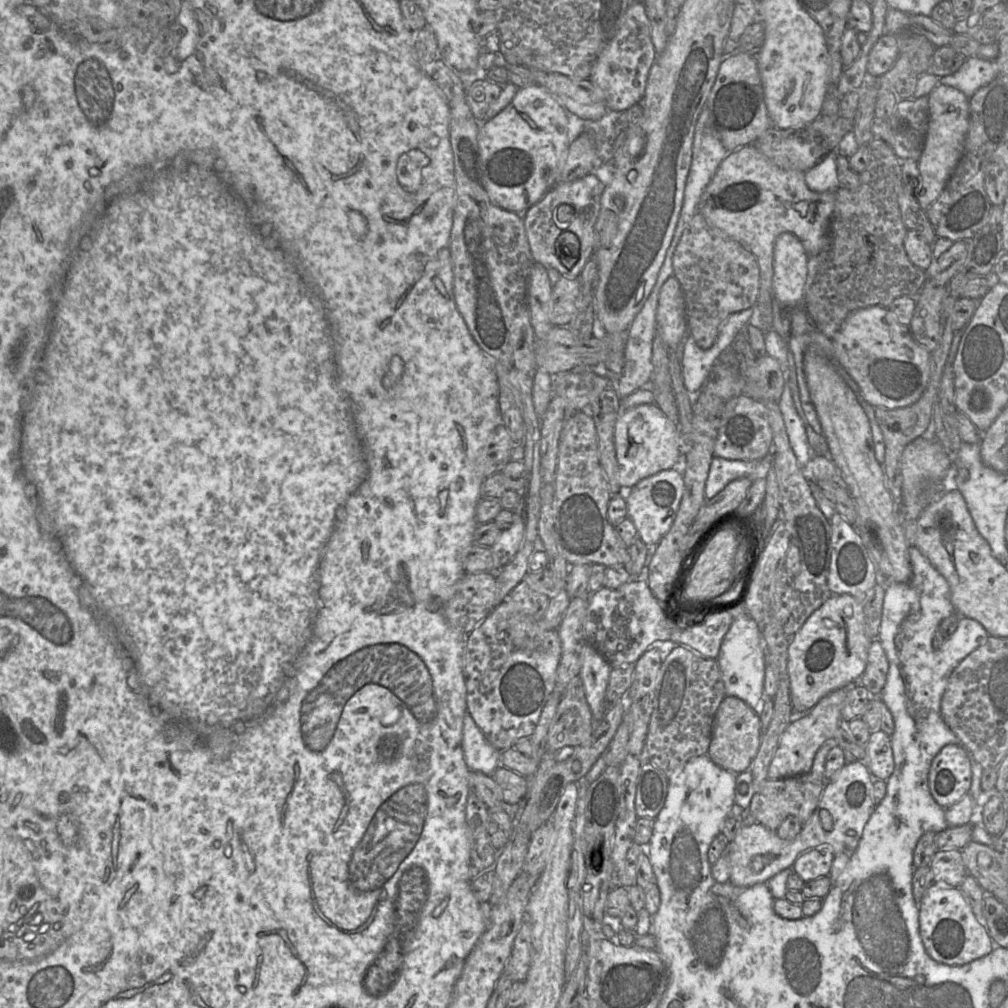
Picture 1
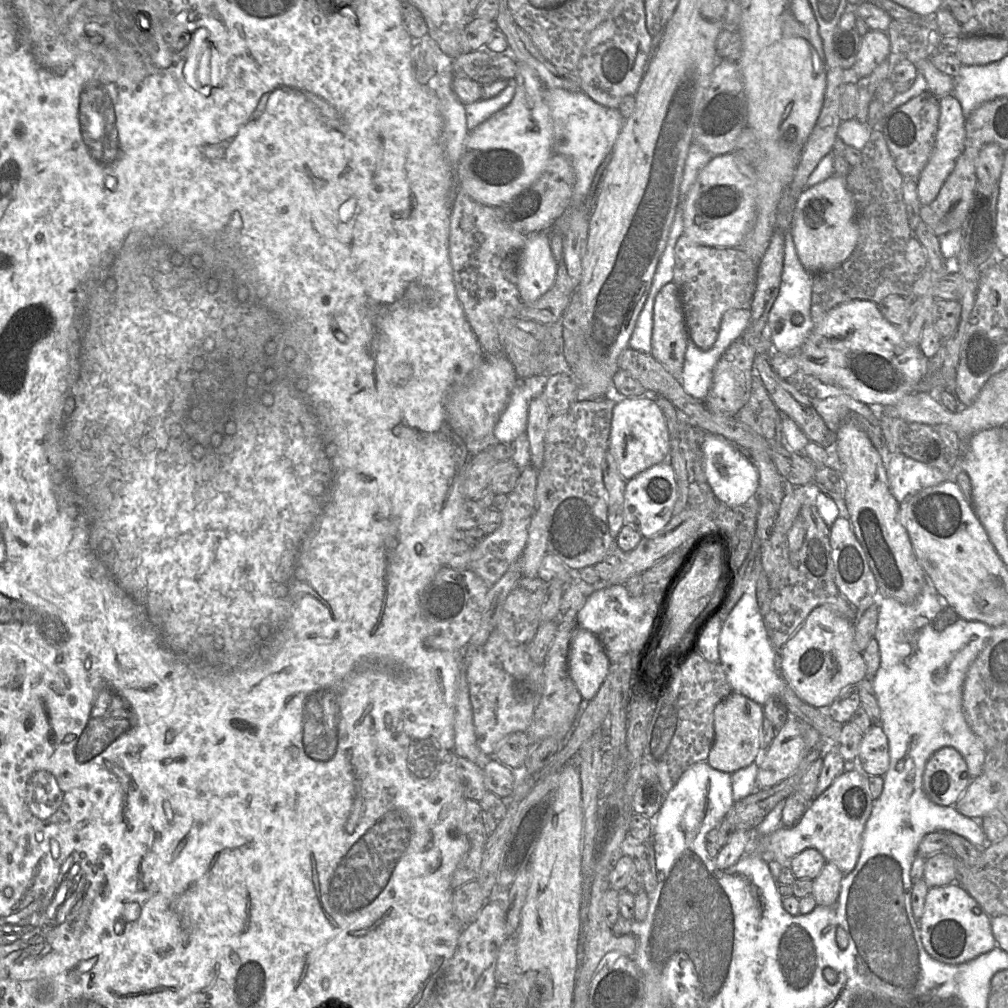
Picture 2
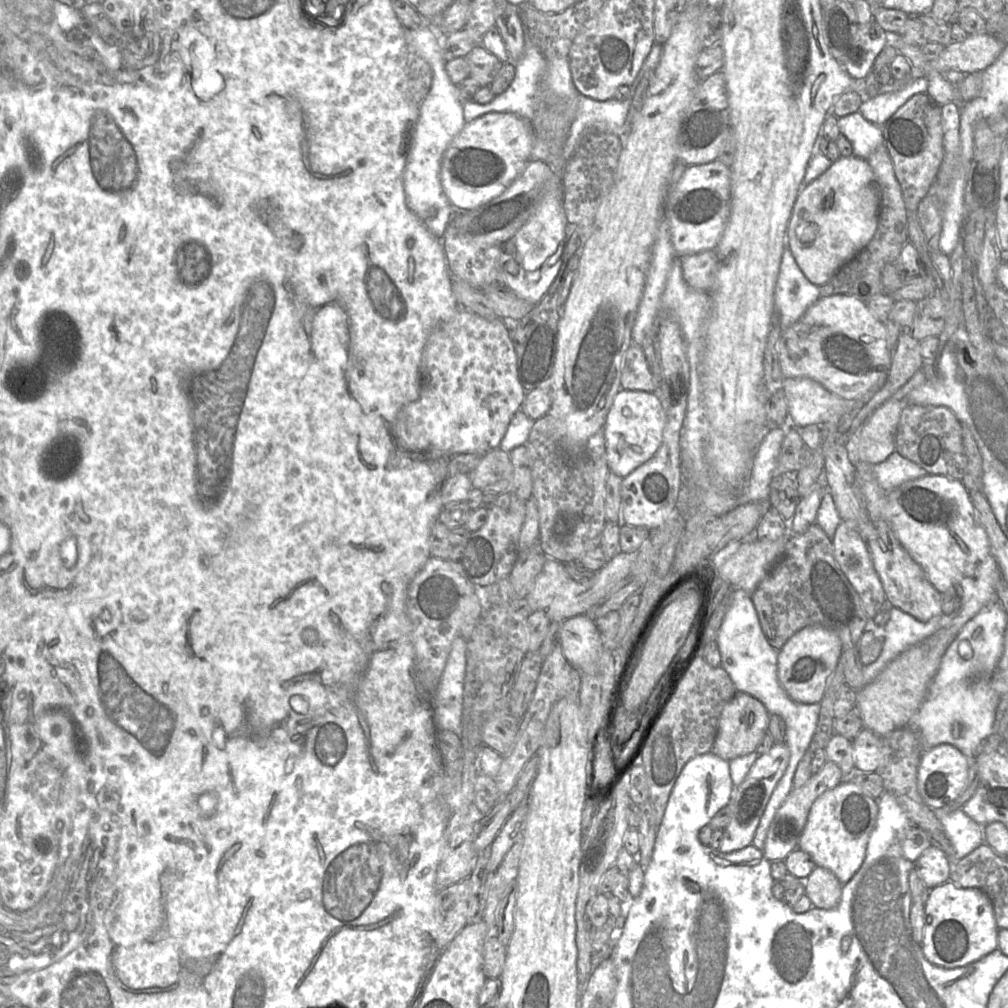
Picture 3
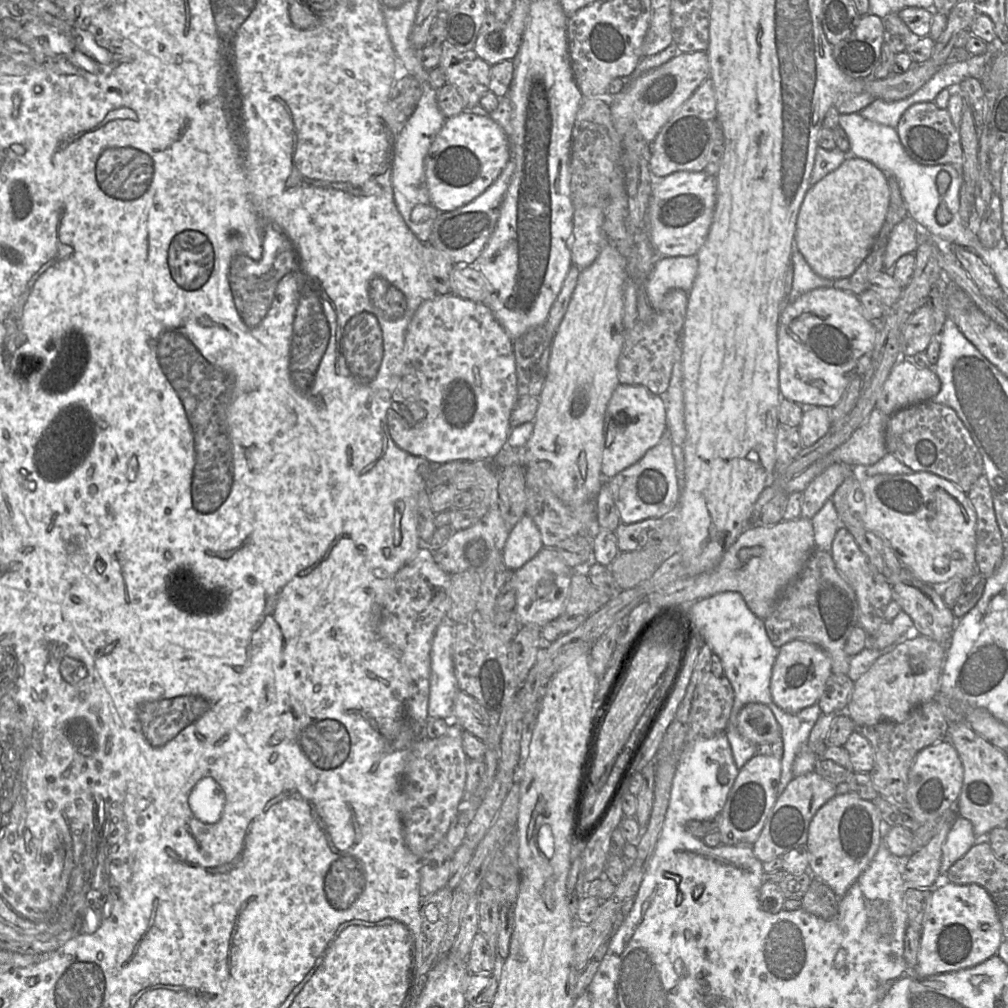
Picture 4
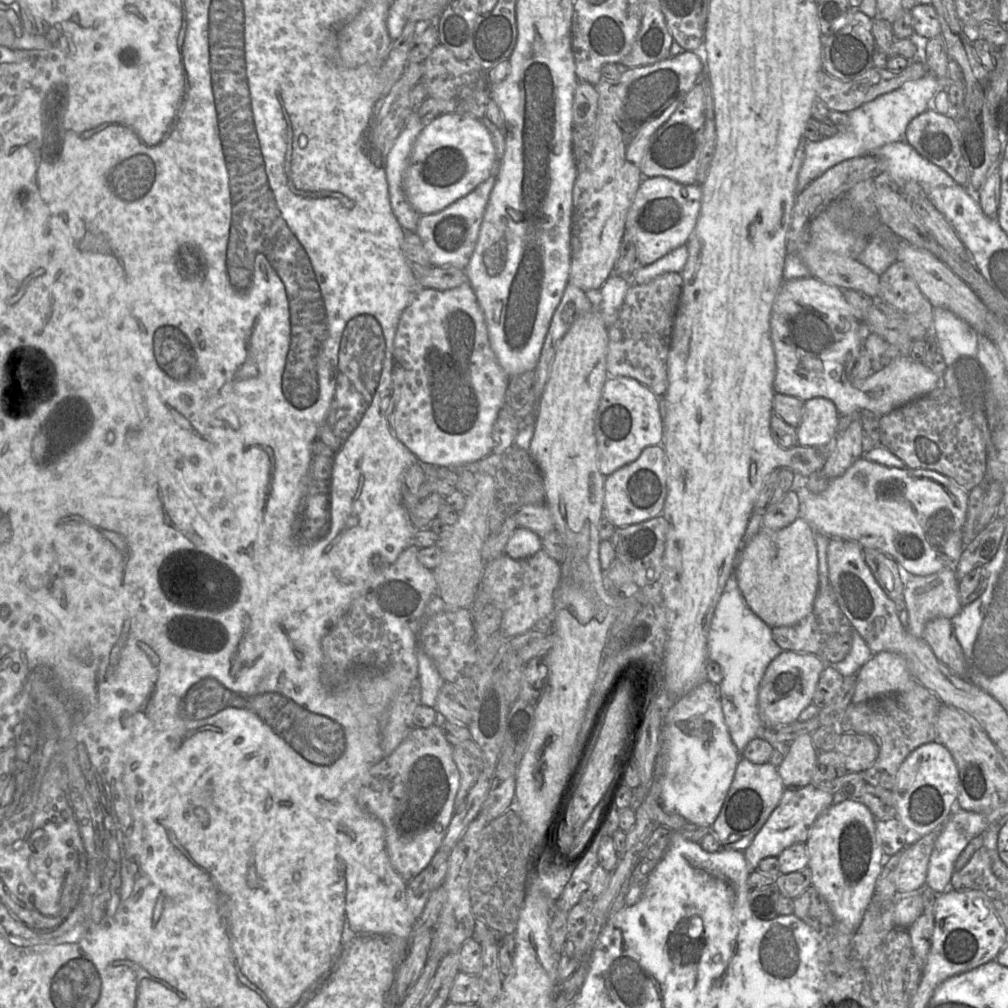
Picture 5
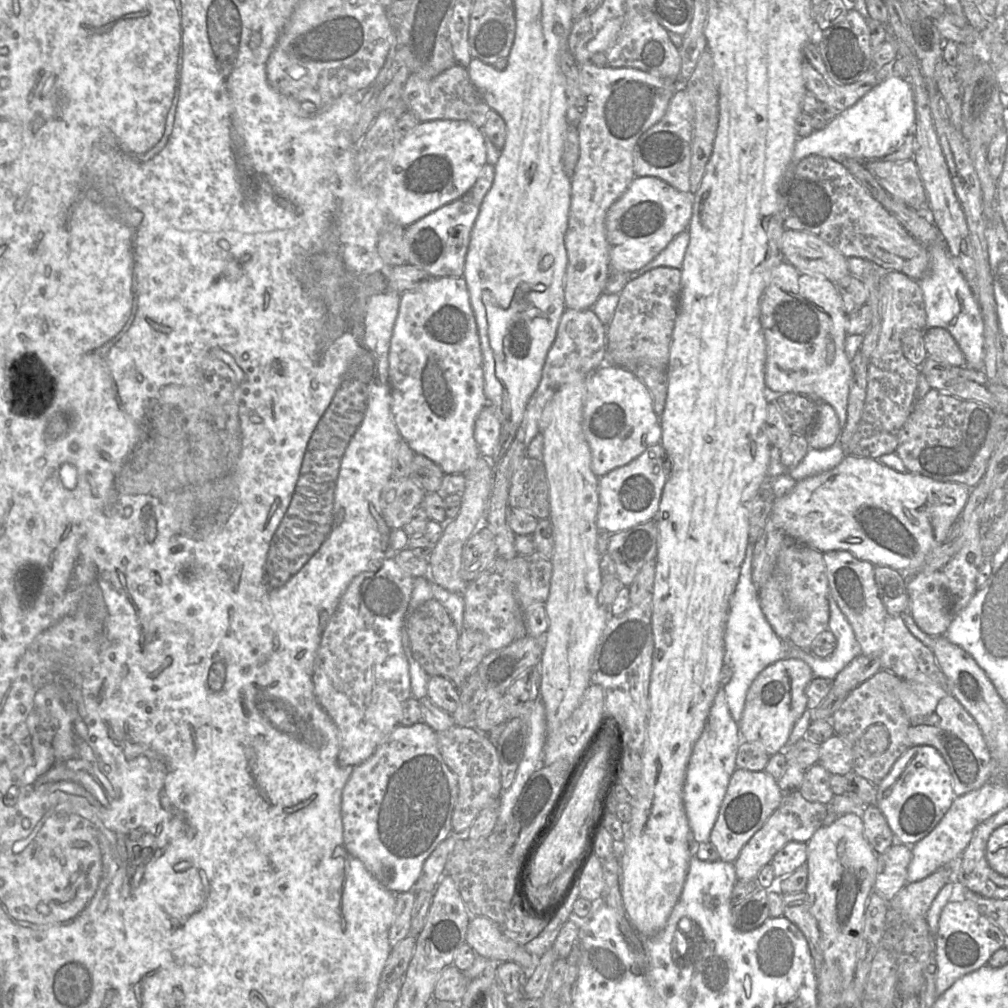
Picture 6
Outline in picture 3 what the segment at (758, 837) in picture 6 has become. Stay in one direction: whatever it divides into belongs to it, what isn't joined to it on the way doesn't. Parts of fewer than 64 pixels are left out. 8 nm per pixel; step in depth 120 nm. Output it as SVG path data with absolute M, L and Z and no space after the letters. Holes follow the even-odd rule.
M826 761L820 771L810 776L799 788L793 788L777 810L766 836L763 854L772 861L785 860L790 852L798 848L801 833L806 825L810 809L815 800L825 791L834 788L842 781L843 772L833 761Z

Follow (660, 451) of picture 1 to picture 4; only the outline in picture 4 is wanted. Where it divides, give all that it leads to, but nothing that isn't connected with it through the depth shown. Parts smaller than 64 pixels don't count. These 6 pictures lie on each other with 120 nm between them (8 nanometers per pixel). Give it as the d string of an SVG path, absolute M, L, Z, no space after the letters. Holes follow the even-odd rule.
M618 384L604 416L602 474L612 478L637 463L659 442L665 431L666 415L661 397L642 385Z

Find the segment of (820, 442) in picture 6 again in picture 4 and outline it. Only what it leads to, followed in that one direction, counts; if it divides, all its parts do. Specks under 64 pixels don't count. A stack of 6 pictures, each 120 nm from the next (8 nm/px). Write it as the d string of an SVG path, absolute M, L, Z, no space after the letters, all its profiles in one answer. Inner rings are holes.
M801 406L803 416L798 427L804 448L812 446L822 438L831 427L830 411L820 406Z

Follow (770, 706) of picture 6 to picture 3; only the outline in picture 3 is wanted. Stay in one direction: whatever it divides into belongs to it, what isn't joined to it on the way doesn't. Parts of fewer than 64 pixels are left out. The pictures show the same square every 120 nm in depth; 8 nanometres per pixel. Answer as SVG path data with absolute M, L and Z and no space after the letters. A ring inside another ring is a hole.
M819 625L800 629L778 651L778 679L782 687L796 702L821 702L827 680L838 665L841 652L841 640L834 632Z

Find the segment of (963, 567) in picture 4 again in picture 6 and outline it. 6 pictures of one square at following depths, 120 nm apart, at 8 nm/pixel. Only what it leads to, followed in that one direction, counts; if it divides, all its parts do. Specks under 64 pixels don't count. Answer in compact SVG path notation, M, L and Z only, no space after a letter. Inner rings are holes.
M847 454L836 467L798 481L788 494L775 498L771 517L791 539L822 553L849 551L874 566L893 568L906 579L920 571L930 551L945 541L950 527L961 516L970 489L962 483L941 482L908 471L901 473L877 459Z

